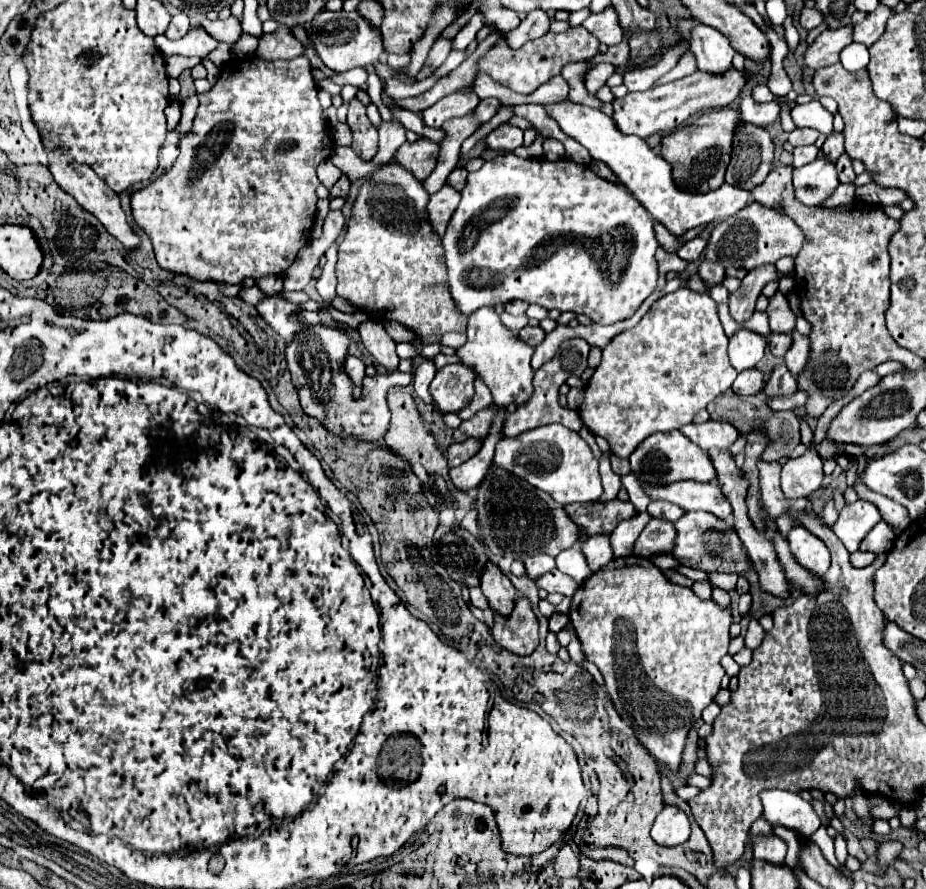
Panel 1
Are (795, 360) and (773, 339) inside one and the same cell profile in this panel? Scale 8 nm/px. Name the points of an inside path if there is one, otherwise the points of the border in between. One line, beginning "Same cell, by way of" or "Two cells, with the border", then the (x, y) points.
Two cells, with the border (784, 358), (785, 354), (787, 354), (787, 352), (789, 351), (790, 343), (793, 343), (792, 333)

